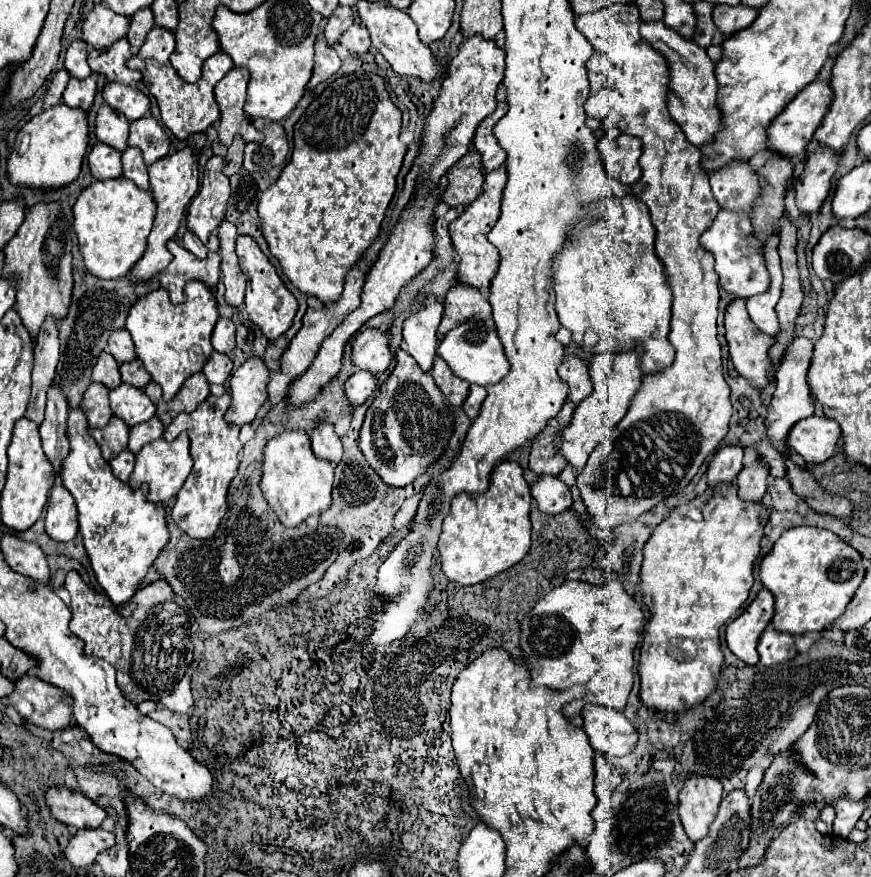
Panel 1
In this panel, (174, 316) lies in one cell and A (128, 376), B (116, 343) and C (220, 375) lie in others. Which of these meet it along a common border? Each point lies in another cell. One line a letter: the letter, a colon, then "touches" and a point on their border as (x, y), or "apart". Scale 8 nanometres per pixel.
A: touches (144, 367)
B: touches (132, 340)
C: touches (210, 355)

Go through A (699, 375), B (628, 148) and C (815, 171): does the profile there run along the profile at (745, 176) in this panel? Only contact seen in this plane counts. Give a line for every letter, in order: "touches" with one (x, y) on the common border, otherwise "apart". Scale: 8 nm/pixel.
A: touches (712, 192)
B: apart
C: apart

